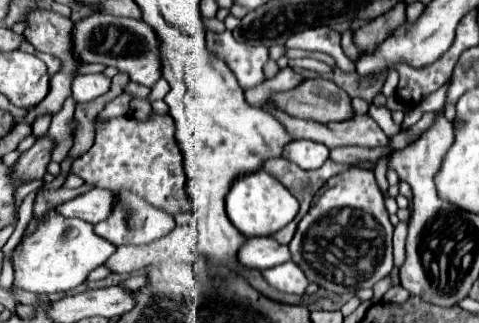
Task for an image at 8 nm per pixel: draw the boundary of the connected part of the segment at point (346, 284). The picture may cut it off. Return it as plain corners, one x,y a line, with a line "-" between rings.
352,167
346,173
330,177
322,189
314,195
310,211
298,223
298,229
288,245
292,261
304,271
308,281
334,291
348,293
360,287
372,287
376,281
384,279
392,269
392,223
388,221
388,211
384,207
384,197
376,185
374,173

